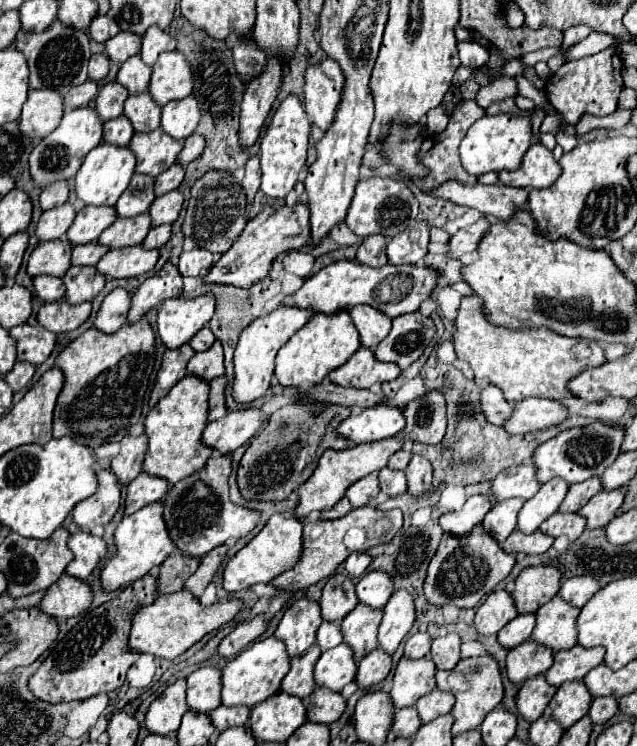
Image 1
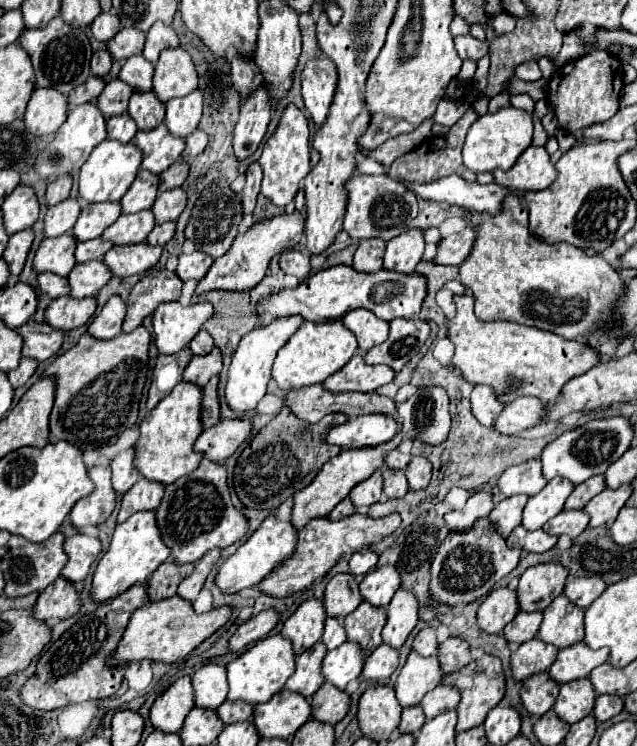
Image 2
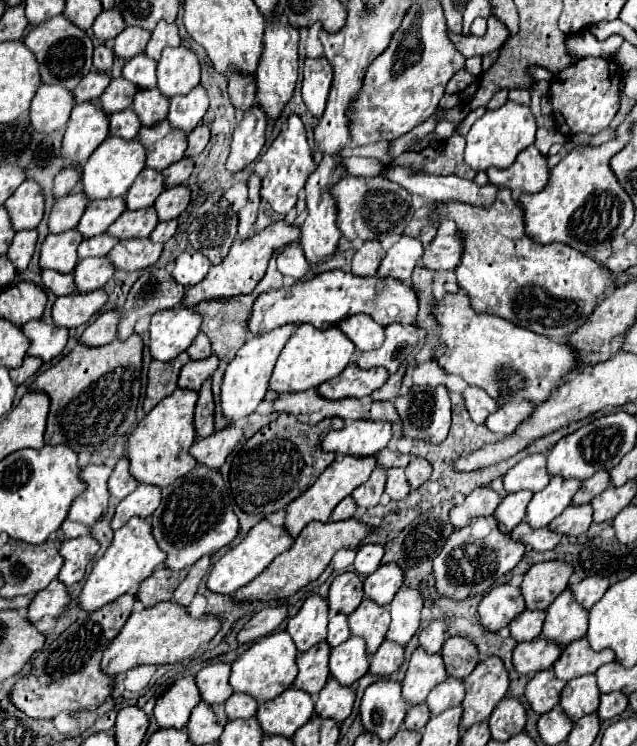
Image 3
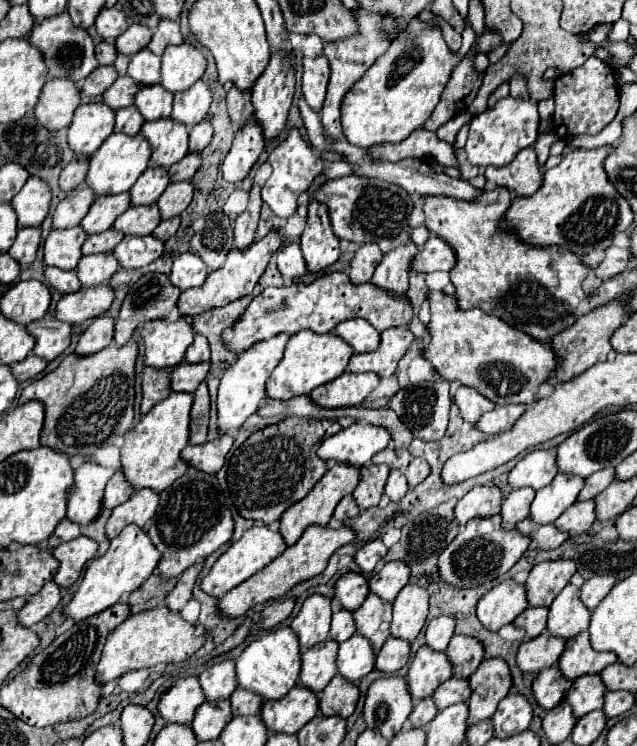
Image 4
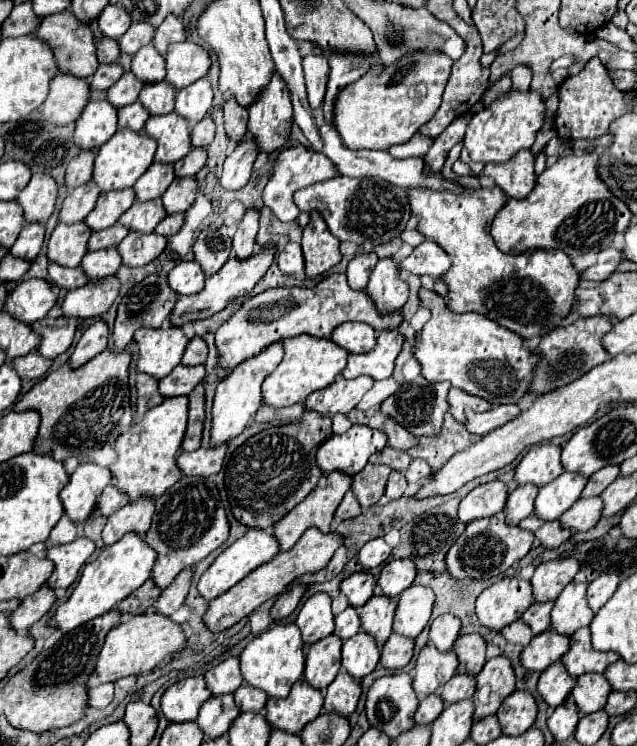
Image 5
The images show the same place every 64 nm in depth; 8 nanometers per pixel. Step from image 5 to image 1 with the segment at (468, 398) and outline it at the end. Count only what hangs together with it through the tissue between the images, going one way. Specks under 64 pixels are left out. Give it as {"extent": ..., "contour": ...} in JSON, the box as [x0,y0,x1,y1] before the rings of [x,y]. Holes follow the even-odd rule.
{"extent":[482,386,512,424],"contour":[[[490,386],[486,390],[482,390],[482,408],[484,408],[484,414],[488,416],[488,422],[492,424],[504,424],[510,416],[512,416],[512,404],[502,396],[502,390],[496,388],[496,386]]]}

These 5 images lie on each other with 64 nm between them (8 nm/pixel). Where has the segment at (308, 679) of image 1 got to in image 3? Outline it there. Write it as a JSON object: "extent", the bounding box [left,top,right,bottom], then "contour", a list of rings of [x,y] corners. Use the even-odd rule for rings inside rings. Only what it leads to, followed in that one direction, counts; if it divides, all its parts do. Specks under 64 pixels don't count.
{"extent":[292,642,330,698],"contour":[[[324,642],[316,644],[308,652],[300,654],[296,658],[298,676],[292,682],[292,686],[298,690],[304,690],[316,698],[328,680],[328,656],[330,656],[330,648]]]}

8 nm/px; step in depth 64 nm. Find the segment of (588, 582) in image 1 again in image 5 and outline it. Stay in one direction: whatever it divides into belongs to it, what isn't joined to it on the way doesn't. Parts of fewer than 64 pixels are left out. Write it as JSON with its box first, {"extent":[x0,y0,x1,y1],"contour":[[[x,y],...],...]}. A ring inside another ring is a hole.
{"extent":[586,574,620,612],"contour":[[[602,574],[596,580],[592,580],[586,590],[588,606],[596,612],[616,592],[618,584],[620,584],[620,578],[616,574]]]}

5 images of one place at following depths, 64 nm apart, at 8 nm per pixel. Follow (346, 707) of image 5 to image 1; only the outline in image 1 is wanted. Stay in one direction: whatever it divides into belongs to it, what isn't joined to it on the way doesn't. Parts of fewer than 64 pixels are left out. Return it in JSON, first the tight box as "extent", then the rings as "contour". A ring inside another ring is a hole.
{"extent":[306,688,346,724],"contour":[[[316,688],[306,702],[308,720],[320,724],[336,722],[346,708],[346,700],[338,692],[328,692],[324,688]]]}

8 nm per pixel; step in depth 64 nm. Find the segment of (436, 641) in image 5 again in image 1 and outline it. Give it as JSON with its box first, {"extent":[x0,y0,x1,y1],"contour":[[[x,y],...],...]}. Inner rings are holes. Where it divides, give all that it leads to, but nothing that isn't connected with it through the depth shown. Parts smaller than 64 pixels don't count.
{"extent":[404,632,432,658],"contour":[[[418,632],[418,634],[410,636],[404,646],[404,656],[406,658],[424,658],[430,652],[430,642],[432,642],[432,638],[426,632]]]}

